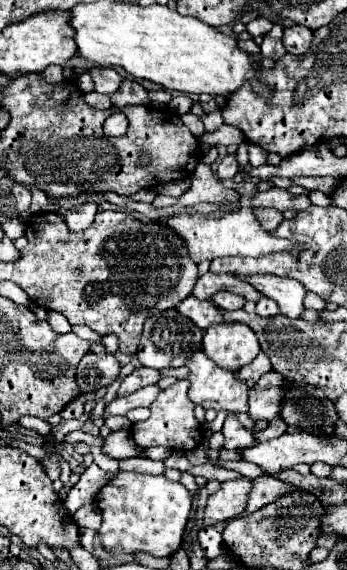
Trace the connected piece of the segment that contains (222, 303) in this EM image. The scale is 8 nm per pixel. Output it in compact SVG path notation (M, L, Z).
M217 292L211 302L223 310L239 310L243 308L245 304L245 298L243 296L237 296L237 294L231 294L231 292Z

